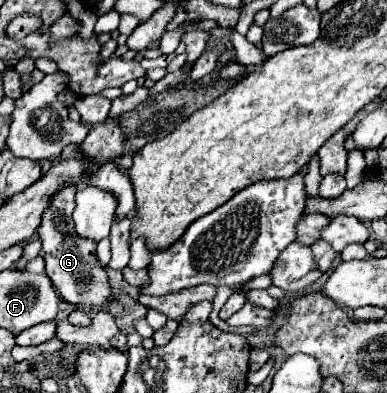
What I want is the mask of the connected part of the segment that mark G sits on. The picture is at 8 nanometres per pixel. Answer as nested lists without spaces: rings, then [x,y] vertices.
[[[64,185],[58,189],[58,193],[52,195],[52,201],[48,203],[48,209],[42,215],[42,223],[38,227],[38,235],[42,241],[42,255],[46,259],[46,275],[52,279],[52,283],[58,289],[58,295],[68,303],[90,303],[100,305],[112,297],[108,275],[104,267],[98,265],[94,249],[96,241],[82,239],[74,231],[72,223],[72,211],[74,211],[74,195],[76,185]]]

